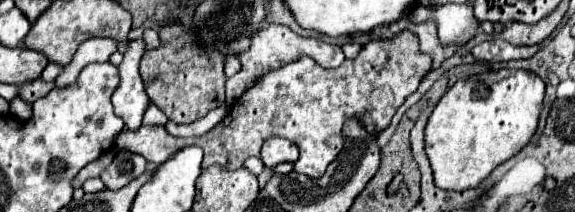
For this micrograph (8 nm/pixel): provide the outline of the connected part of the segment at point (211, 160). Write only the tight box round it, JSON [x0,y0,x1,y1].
[114,30,432,178]

